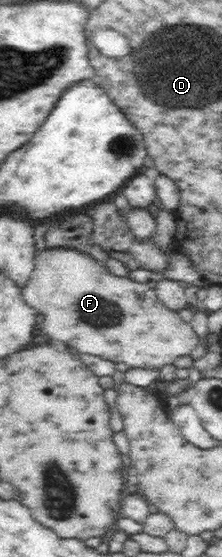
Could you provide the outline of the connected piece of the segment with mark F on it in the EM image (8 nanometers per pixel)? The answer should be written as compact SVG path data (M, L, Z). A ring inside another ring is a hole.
M57 247L37 253L22 294L43 315L39 332L71 351L99 356L125 369L159 371L179 357L191 356L200 343L191 324L169 310L147 282L113 275L89 254Z

